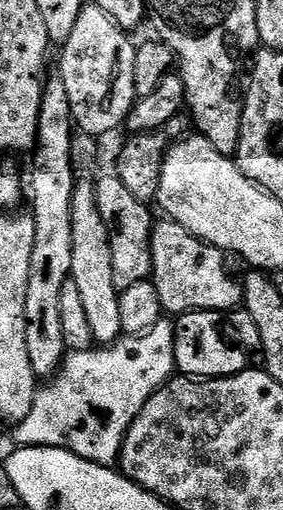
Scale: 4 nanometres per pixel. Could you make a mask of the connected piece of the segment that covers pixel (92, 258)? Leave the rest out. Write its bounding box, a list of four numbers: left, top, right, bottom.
[71,182,123,345]

